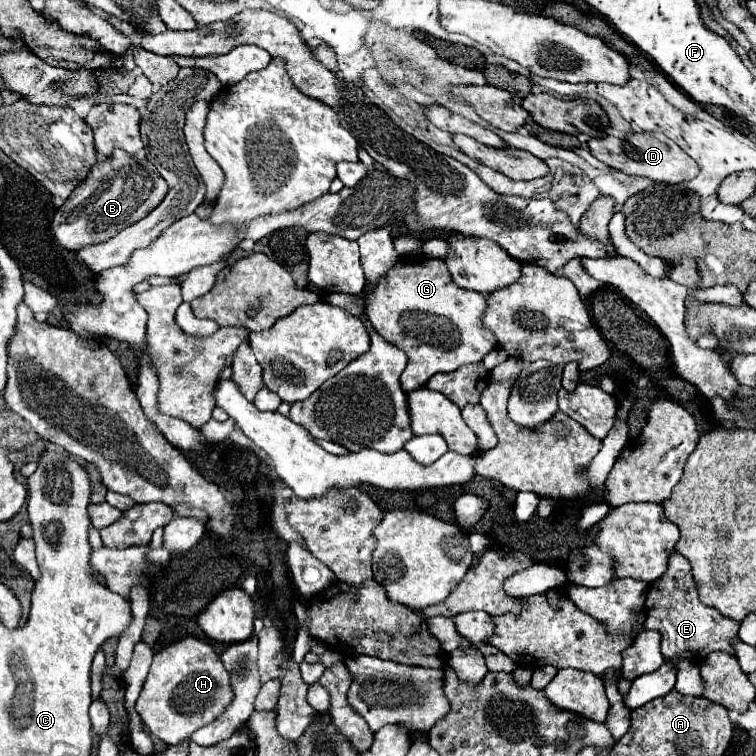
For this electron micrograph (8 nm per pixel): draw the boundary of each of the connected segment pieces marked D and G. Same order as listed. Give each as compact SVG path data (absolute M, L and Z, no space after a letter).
M632 133L626 139L618 139L618 137L588 139L588 151L598 161L602 161L612 169L618 169L628 175L648 177L658 183L676 185L682 181L690 181L698 175L698 165L676 143L672 143L666 135L660 133Z
M406 255L398 257L394 267L372 287L366 297L366 315L378 335L382 335L388 343L396 345L408 355L408 367L404 369L400 383L406 393L416 387L426 385L426 381L434 373L450 373L468 363L480 363L482 357L496 347L496 339L492 339L490 331L480 327L480 311L484 311L484 295L476 291L468 291L458 287L448 267L442 259L430 259L426 255Z

